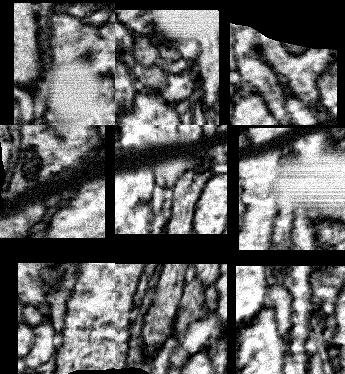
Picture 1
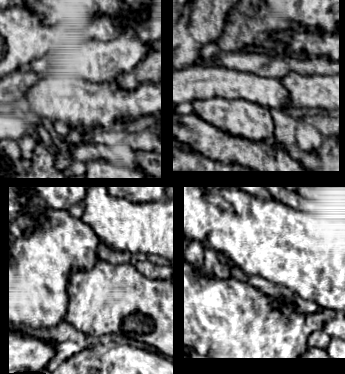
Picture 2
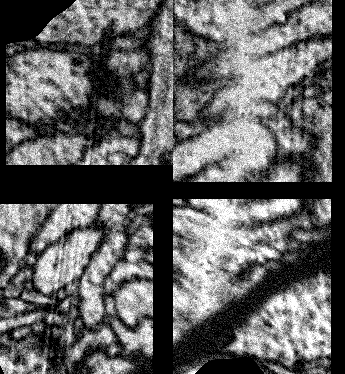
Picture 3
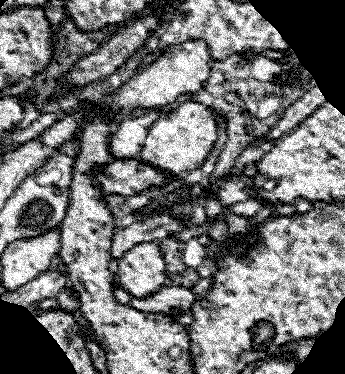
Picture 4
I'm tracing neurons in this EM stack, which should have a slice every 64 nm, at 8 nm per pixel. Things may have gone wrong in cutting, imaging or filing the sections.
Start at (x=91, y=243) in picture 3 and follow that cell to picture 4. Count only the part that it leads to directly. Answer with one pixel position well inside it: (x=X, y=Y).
(x=24, y=261)

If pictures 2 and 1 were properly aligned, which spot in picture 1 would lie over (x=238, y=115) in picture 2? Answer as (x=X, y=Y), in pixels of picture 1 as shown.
(x=214, y=208)

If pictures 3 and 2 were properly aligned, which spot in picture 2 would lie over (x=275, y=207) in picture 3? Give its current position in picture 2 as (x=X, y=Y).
(x=252, y=158)

